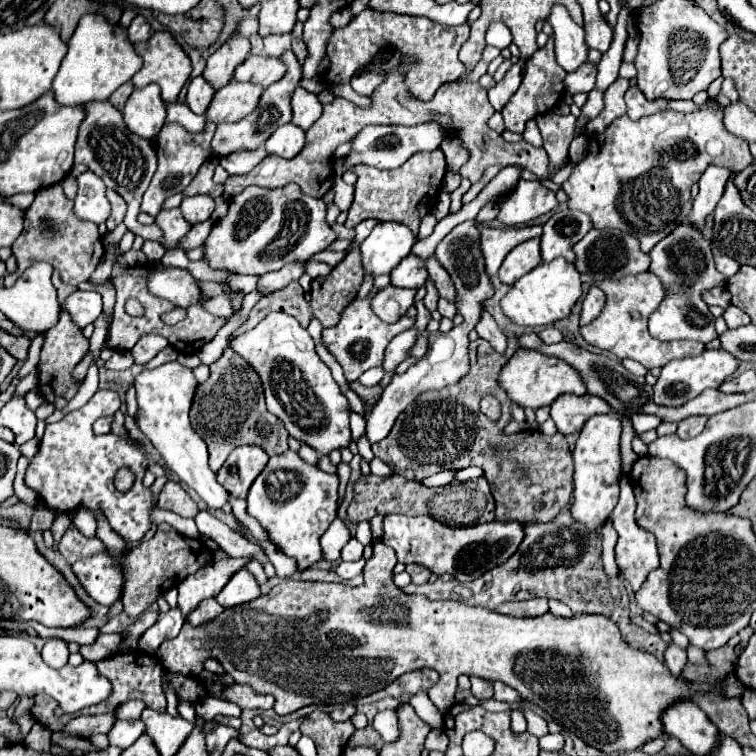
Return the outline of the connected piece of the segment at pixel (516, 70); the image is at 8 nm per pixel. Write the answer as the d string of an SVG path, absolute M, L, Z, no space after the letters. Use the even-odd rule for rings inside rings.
M514 64L506 78L502 82L498 82L494 88L488 90L488 98L490 98L490 104L494 106L494 110L502 110L506 106L506 102L510 100L510 96L518 90L520 86L520 76L522 76L522 64Z

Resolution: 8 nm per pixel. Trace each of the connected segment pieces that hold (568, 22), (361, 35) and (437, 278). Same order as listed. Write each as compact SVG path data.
M554 6L548 22L554 28L556 60L566 72L576 72L580 64L588 62L588 46L584 42L584 28L578 26L564 6Z
M364 10L354 20L340 28L334 30L330 40L328 40L328 58L332 62L332 68L326 72L324 80L328 84L336 82L350 82L354 72L374 58L376 52L380 52L386 46L392 46L404 56L414 56L418 64L406 72L406 84L412 94L416 94L420 100L430 100L436 90L446 84L456 80L460 72L464 72L464 64L458 60L460 46L468 40L470 26L458 26L458 28L444 28L438 22L432 22L430 18L414 18L408 14L388 14L388 12L374 12L374 10Z
M434 256L428 258L426 262L426 268L428 268L428 278L434 282L440 298L446 298L450 302L454 302L454 296L456 296L456 290L454 290L454 284L448 276L448 272L444 272L444 268L438 264L438 260Z

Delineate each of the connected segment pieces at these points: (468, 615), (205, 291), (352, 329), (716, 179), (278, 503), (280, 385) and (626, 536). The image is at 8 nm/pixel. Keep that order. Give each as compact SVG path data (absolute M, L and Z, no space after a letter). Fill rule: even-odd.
M376 542L374 554L368 560L366 582L362 586L282 580L268 594L240 606L226 608L208 624L190 626L184 622L180 634L162 644L160 664L164 664L168 672L200 676L204 660L214 658L236 682L248 684L260 694L272 694L278 704L278 716L292 714L294 710L310 704L354 702L386 688L398 676L418 668L434 668L440 674L440 684L436 684L436 708L442 714L454 704L456 680L460 674L500 680L518 690L524 700L540 706L554 722L606 754L632 752L662 736L662 712L680 700L690 700L696 692L720 688L726 698L740 698L746 690L744 684L736 680L734 670L726 672L726 676L714 686L690 684L684 682L684 678L672 676L666 664L654 654L628 646L622 640L618 626L606 616L556 618L548 612L538 618L512 618L488 608L468 606L458 600L430 602L424 596L404 594L394 584L392 568L396 562L398 560L392 548Z
M200 281L199 286L202 290L202 294L205 295L205 298L215 298L217 295L221 295L224 291L218 283L211 281Z
M372 288L369 295L363 300L353 300L342 312L342 318L338 322L338 326L330 328L330 330L324 330L322 332L322 338L324 338L324 344L326 348L336 356L336 360L340 362L342 370L344 370L344 376L346 380L358 380L360 374L364 374L368 368L374 368L374 366L380 366L384 362L384 350L388 346L388 342L404 332L404 330L410 330L412 324L414 324L414 318L408 318L408 316L402 316L396 324L386 324L382 322L370 307L371 298L380 291L380 288Z
M710 166L702 178L700 178L700 192L694 198L694 206L692 206L692 216L688 216L688 222L694 228L704 228L704 220L708 214L714 212L724 186L728 180L728 170L726 168L718 168L718 166Z
M288 450L268 460L266 468L254 480L246 502L246 512L262 524L264 532L268 534L268 540L276 548L296 560L298 570L306 570L308 566L324 558L320 548L320 536L336 518L334 474L326 474L320 468L306 464L296 452Z
M270 312L256 328L232 340L232 348L258 372L268 410L284 422L292 438L324 456L350 446L350 404L332 378L330 368L318 358L312 336L294 316Z
M628 478L620 481L620 496L614 512L612 512L612 522L614 528L618 532L618 544L616 544L616 562L620 566L622 576L630 582L632 590L638 592L638 588L642 586L642 582L646 580L648 572L658 568L658 552L656 552L656 540L650 532L642 530L636 526L634 520L634 508L636 508L636 500L634 500L634 490Z

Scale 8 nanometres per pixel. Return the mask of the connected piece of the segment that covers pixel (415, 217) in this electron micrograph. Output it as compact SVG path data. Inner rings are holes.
M440 148L426 152L416 153L406 164L402 164L396 170L376 170L372 166L358 166L354 172L358 174L356 180L356 196L354 202L348 210L348 218L344 222L346 228L354 228L366 218L376 218L380 222L392 220L392 222L402 222L406 224L412 232L418 232L420 218L426 216L434 202L436 202L436 192L440 190L440 182L447 171L445 156Z

